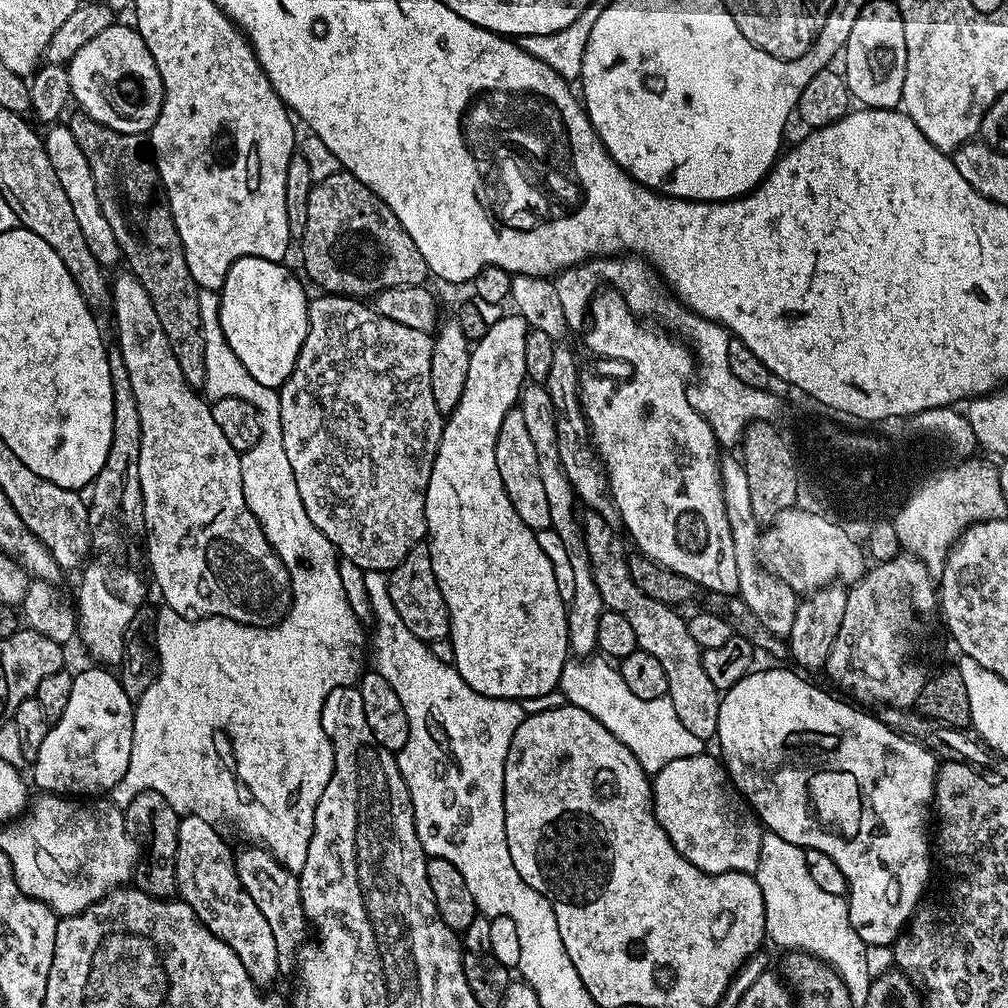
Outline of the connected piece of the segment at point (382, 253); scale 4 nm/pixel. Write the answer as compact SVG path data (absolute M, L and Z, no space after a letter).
M343 170L313 183L302 243L305 270L338 296L372 298L387 288L423 285L430 276L426 258L418 254L414 238L406 234L390 206Z

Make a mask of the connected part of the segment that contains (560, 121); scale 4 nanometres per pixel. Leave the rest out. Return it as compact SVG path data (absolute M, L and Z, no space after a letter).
M489 86L478 89L475 101L460 108L458 123L460 140L464 140L464 148L468 148L472 164L476 164L476 176L480 176L484 212L488 212L488 220L499 232L531 234L556 224L556 220L580 216L580 208L588 201L588 188L584 188L584 180L576 172L576 148L572 148L572 135L568 134L566 110L562 106L535 90Z

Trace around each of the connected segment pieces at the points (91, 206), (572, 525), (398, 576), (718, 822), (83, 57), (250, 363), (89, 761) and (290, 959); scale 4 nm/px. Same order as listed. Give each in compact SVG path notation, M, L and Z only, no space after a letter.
M64 122L49 127L43 133L42 139L46 154L50 158L50 166L54 166L54 174L58 174L58 182L62 182L66 198L70 198L70 206L74 206L74 218L78 218L78 227L82 229L82 235L86 238L86 246L90 246L90 254L94 254L94 258L98 258L98 262L105 266L121 263L122 253L118 246L118 238L114 238L114 230L110 230L110 222L106 222L106 214L102 214L102 206L98 206L94 174L90 174L90 162L86 162L82 146L74 142L74 134Z
M528 382L520 393L518 406L522 410L522 418L526 421L530 439L534 441L534 450L538 453L538 474L542 478L546 502L550 502L552 529L558 534L558 538L562 538L562 542L566 542L566 550L570 553L570 562L574 566L574 598L566 604L568 647L577 657L588 658L597 651L598 620L606 609L602 602L602 594L598 592L598 586L594 582L590 558L584 545L584 529L578 519L578 512L576 516L576 506L578 507L576 492L562 466L554 402L551 401L551 395L543 383Z
M427 543L413 546L400 565L388 572L388 585L390 602L394 602L394 610L398 610L402 622L406 622L411 633L427 642L449 639L452 623L448 617L446 598L442 598L438 578L434 578L434 562L430 558Z
M715 755L674 758L651 777L652 809L678 850L703 872L755 873L765 829Z
M113 22L109 28L102 30L102 34L98 34L91 42L86 42L86 46L82 46L82 50L78 50L78 54L72 56L66 67L70 78L72 100L80 107L77 109L83 115L122 134L140 136L151 133L154 122L162 110L164 83L162 74L158 74L158 66L154 66L154 54L150 54L146 42L142 42L142 38L131 23Z
M257 256L238 258L238 262L230 266L228 276L224 279L224 287L218 292L220 325L226 342L234 350L242 366L250 370L250 378L254 378L254 382L262 382L262 386L277 390L290 378L308 333L310 296L304 293L303 282L286 265L287 263L278 260L267 260Z
M92 666L85 672L76 672L70 686L70 702L66 702L66 710L62 710L62 718L58 718L49 727L46 739L42 741L42 750L38 750L36 759L31 765L31 783L40 787L39 791L54 796L69 798L96 798L101 794L111 793L118 782L126 774L126 766L130 766L132 753L132 713L133 697L120 684L120 677L115 671L104 666Z
M248 846L245 852L237 851L234 859L236 873L250 898L254 898L254 906L262 910L270 930L274 934L274 942L280 955L280 972L286 974L294 968L298 953L305 947L308 932L310 936L310 921L302 906L300 893L300 878L291 872L284 864L278 863L276 857L263 846Z

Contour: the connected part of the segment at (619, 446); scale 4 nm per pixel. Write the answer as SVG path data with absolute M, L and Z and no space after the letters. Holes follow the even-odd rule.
M605 287L593 296L590 323L583 333L584 344L596 358L611 358L621 365L629 364L632 377L621 384L615 384L615 379L601 374L585 375L581 379L580 406L588 420L591 446L604 466L619 523L624 524L623 531L630 540L632 535L635 551L674 570L674 574L682 574L682 578L690 578L697 589L709 588L723 598L735 597L740 591L738 562L734 562L734 538L730 534L730 518L722 494L718 445L710 422L706 422L688 401L690 381L698 365L692 349L683 340L667 331L655 332L636 320L639 320L637 313L628 307L624 294L615 288ZM691 512L700 519L700 528L704 531L697 548L687 548L680 541L680 519Z

